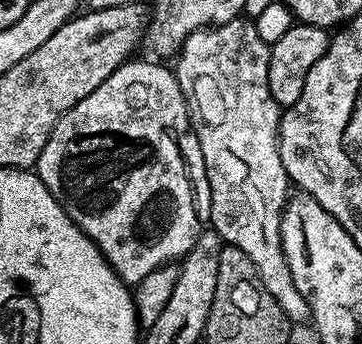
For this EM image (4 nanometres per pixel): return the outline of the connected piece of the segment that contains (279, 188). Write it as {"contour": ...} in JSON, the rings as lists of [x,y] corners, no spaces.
{"contour":[[[239,17],[227,23],[219,23],[209,27],[202,27],[198,31],[193,31],[193,33],[183,41],[182,49],[176,56],[176,62],[178,62],[178,64],[173,64],[172,70],[174,76],[178,79],[178,84],[182,86],[182,90],[188,93],[190,122],[194,128],[196,137],[200,141],[200,153],[204,157],[204,169],[206,170],[208,185],[210,186],[210,206],[208,208],[209,226],[222,238],[223,244],[241,249],[243,253],[248,253],[252,265],[256,265],[256,273],[260,277],[260,281],[264,281],[264,289],[268,289],[268,293],[272,293],[272,297],[276,297],[276,305],[280,305],[280,309],[284,309],[284,313],[289,317],[291,324],[298,325],[298,323],[307,322],[307,320],[310,319],[310,310],[308,309],[308,301],[304,301],[304,297],[300,297],[300,289],[296,289],[296,285],[292,285],[292,269],[288,269],[288,261],[284,257],[284,249],[282,248],[282,234],[280,233],[282,210],[286,208],[288,192],[291,190],[292,184],[288,176],[286,176],[286,170],[280,161],[280,153],[278,152],[280,108],[278,102],[274,100],[272,93],[268,89],[269,60],[270,44],[263,41],[260,37],[260,33],[256,33],[256,25],[254,22],[249,18]]]}

